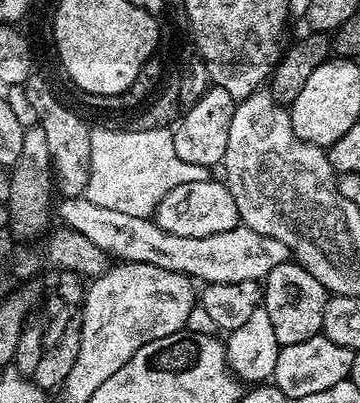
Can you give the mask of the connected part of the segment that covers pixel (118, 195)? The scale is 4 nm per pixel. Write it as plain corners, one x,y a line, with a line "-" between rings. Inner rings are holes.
104,126
94,127
89,134
89,176
84,195
97,206
122,211
136,217
152,217
163,195
183,182
210,179
210,169
191,166
175,154
172,129
159,128
148,132
112,132

